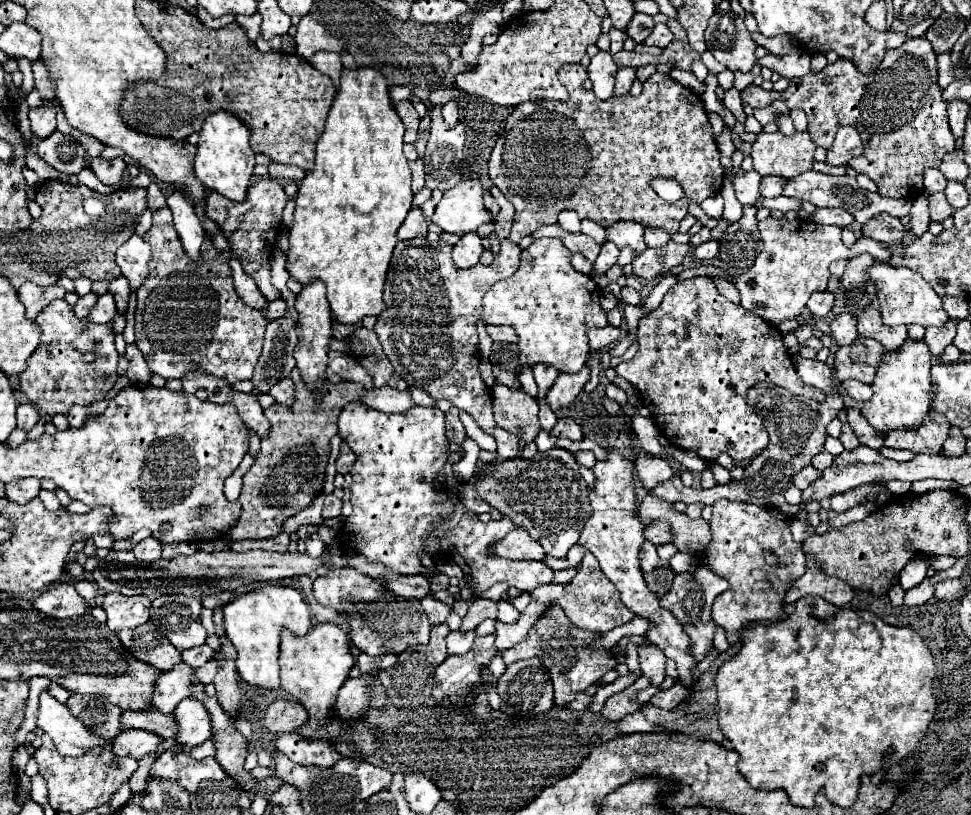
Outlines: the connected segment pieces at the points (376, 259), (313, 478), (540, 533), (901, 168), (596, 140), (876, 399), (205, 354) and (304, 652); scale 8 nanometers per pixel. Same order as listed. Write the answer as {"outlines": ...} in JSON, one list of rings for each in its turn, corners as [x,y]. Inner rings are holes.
{"outlines":[[[[359,66],[355,70],[343,68],[341,70],[341,84],[339,84],[337,94],[335,94],[335,98],[331,102],[325,130],[323,130],[323,134],[317,140],[315,166],[301,180],[299,190],[297,190],[297,196],[295,196],[295,222],[293,222],[291,232],[289,232],[291,250],[287,254],[287,270],[301,284],[311,282],[313,278],[323,280],[327,284],[327,300],[329,300],[329,306],[331,306],[333,316],[339,322],[345,322],[345,324],[357,324],[363,316],[379,316],[379,312],[385,310],[385,302],[383,302],[381,296],[383,296],[383,284],[385,284],[389,260],[391,260],[393,248],[397,244],[397,236],[395,234],[397,234],[399,226],[403,224],[403,220],[405,220],[405,216],[407,216],[407,212],[411,208],[411,198],[413,198],[413,192],[411,192],[411,170],[409,170],[407,158],[403,156],[403,132],[405,132],[405,128],[403,128],[403,122],[399,120],[399,114],[393,108],[393,102],[391,102],[391,96],[389,96],[389,86],[387,86],[385,76],[379,70],[373,70],[369,66]]],[[[301,374],[295,390],[293,406],[275,402],[269,408],[275,410],[275,424],[271,424],[271,432],[261,440],[261,450],[255,456],[249,472],[243,476],[243,488],[239,496],[241,518],[229,533],[235,542],[247,538],[263,540],[279,536],[283,532],[283,522],[313,502],[313,498],[323,488],[325,468],[329,460],[329,440],[339,432],[339,412],[345,404],[359,400],[367,392],[367,388],[355,382],[333,384],[325,380],[323,394],[317,396],[305,388]]],[[[551,448],[547,452],[537,452],[531,460],[525,458],[513,458],[497,462],[495,466],[487,466],[477,482],[475,490],[483,500],[487,500],[493,508],[497,508],[501,514],[507,514],[515,526],[525,528],[539,544],[545,548],[545,554],[555,558],[565,558],[567,550],[577,544],[583,522],[591,516],[591,504],[589,504],[589,488],[581,474],[565,474],[565,450],[563,448]]],[[[909,38],[903,46],[887,50],[879,68],[871,74],[861,74],[851,60],[839,58],[833,64],[827,64],[821,72],[809,72],[807,76],[793,78],[789,88],[783,92],[763,90],[761,86],[747,86],[741,90],[743,104],[751,108],[765,108],[775,100],[783,100],[787,108],[801,108],[809,120],[809,136],[817,146],[825,150],[831,148],[837,128],[851,124],[861,132],[865,144],[867,160],[853,160],[857,172],[867,174],[879,188],[881,196],[887,198],[915,198],[923,192],[923,172],[925,168],[939,168],[943,154],[955,148],[955,136],[947,120],[947,102],[943,100],[943,88],[937,84],[937,54],[931,48],[927,38]]],[[[565,64],[559,68],[559,80],[569,92],[567,102],[541,100],[519,104],[515,108],[503,108],[483,98],[475,98],[475,102],[467,102],[459,108],[461,122],[469,130],[467,136],[485,136],[495,140],[489,156],[489,178],[515,206],[515,220],[509,234],[511,242],[519,244],[519,240],[535,232],[535,228],[543,224],[555,224],[557,214],[563,208],[577,210],[579,218],[593,220],[603,228],[609,228],[619,220],[633,220],[645,228],[663,228],[665,232],[675,234],[679,230],[679,222],[687,216],[689,202],[695,200],[699,204],[705,198],[721,192],[725,168],[719,162],[721,154],[701,98],[689,88],[671,80],[669,74],[655,72],[649,80],[645,80],[639,96],[623,94],[611,96],[611,100],[599,100],[593,90],[585,86],[587,72],[581,64]],[[655,178],[679,182],[685,196],[673,204],[665,202],[651,188],[651,180]]],[[[907,340],[901,350],[883,356],[875,380],[871,384],[873,398],[867,400],[861,408],[863,416],[875,430],[895,430],[895,428],[909,428],[919,426],[923,416],[929,410],[931,400],[931,378],[929,370],[933,364],[933,356],[925,342]]],[[[159,208],[153,212],[153,226],[143,236],[151,244],[151,264],[153,274],[145,278],[141,288],[137,290],[137,308],[135,308],[135,336],[137,346],[143,352],[153,374],[163,378],[181,378],[191,368],[201,368],[213,376],[225,378],[231,384],[239,380],[249,380],[253,376],[253,368],[257,358],[261,356],[261,346],[265,338],[265,326],[269,324],[261,310],[255,310],[237,296],[233,288],[233,280],[229,274],[229,254],[215,250],[215,246],[203,246],[203,262],[193,262],[185,256],[179,236],[175,232],[172,212],[169,208]],[[165,270],[165,276],[159,274]],[[141,338],[147,338],[151,344],[139,344]]],[[[317,624],[307,632],[307,636],[295,636],[293,632],[287,632],[287,628],[283,628],[279,666],[281,688],[291,692],[305,706],[305,710],[309,712],[311,728],[319,728],[319,724],[327,720],[337,692],[347,680],[353,666],[347,632],[343,632],[337,624]]]]}

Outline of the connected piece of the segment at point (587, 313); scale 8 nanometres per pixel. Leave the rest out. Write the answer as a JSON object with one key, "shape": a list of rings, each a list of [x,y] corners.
{"shape":[[[539,238],[529,248],[521,252],[521,266],[517,272],[497,282],[485,296],[483,296],[483,324],[507,324],[513,326],[519,336],[519,358],[521,366],[529,364],[535,366],[537,362],[549,362],[559,372],[575,374],[579,372],[587,358],[589,358],[589,344],[587,344],[587,330],[591,326],[605,326],[607,314],[603,312],[599,300],[601,300],[601,288],[593,282],[593,278],[579,274],[571,266],[571,252],[563,246],[559,238]]]}

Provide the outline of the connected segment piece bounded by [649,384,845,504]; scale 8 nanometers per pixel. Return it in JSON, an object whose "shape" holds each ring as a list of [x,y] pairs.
{"shape":[[[755,384],[747,392],[747,404],[755,410],[759,418],[763,418],[763,426],[769,432],[769,444],[767,448],[759,454],[759,458],[753,458],[753,462],[745,468],[745,474],[741,480],[731,480],[725,486],[713,486],[711,490],[703,488],[687,488],[683,486],[679,476],[673,476],[661,484],[657,484],[649,494],[651,496],[661,496],[661,500],[675,504],[677,500],[691,504],[691,502],[701,502],[701,504],[715,504],[721,498],[745,502],[749,498],[765,498],[783,492],[791,478],[803,470],[805,466],[811,464],[811,458],[819,454],[819,448],[825,446],[827,438],[827,424],[837,418],[839,410],[845,408],[841,396],[827,396],[825,402],[815,402],[815,400],[787,400],[785,390],[777,386],[767,386],[767,384]]]}

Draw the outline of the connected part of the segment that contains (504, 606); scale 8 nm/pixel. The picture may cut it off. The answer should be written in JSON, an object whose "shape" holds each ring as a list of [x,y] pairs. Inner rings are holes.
{"shape":[[[499,600],[497,606],[499,606],[499,614],[497,614],[497,620],[499,620],[499,622],[513,624],[513,622],[521,616],[521,612],[519,612],[511,602],[507,602],[507,600]]]}

